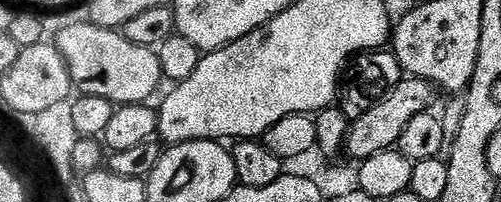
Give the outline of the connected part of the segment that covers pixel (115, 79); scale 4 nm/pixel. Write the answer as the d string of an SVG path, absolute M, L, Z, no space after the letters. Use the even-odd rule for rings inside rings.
M89 22L66 24L59 30L56 43L70 71L70 83L81 95L108 98L115 106L144 104L151 99L149 96L157 90L158 83L163 83L157 51L154 48L136 46L136 42L128 42L121 31L113 28L101 28Z

